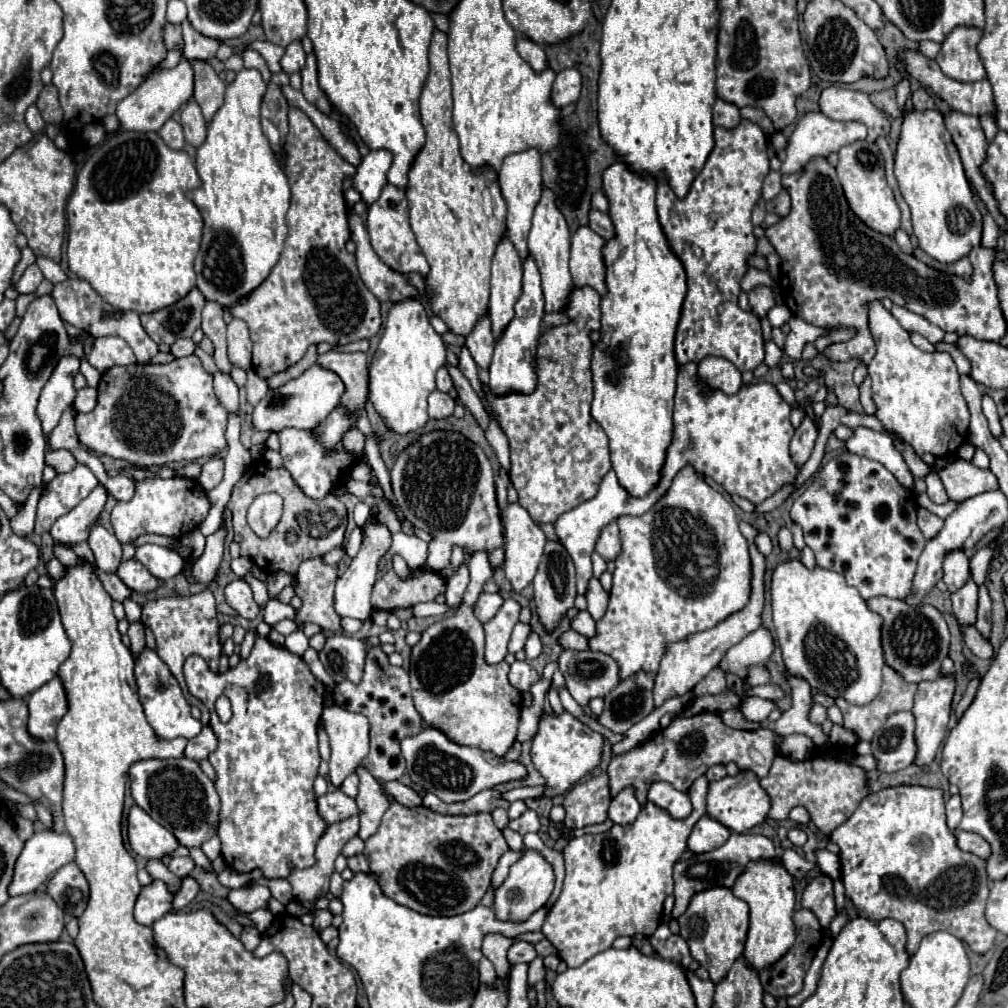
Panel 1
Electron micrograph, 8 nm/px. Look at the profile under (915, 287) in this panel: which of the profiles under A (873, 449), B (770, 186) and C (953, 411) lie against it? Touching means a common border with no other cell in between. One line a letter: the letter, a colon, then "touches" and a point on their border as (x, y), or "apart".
A: apart
B: touches (781, 182)
C: touches (870, 331)

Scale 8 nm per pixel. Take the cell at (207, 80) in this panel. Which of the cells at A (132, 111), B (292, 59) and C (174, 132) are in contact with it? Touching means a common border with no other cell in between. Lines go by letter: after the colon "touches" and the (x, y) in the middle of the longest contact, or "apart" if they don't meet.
A: touches (193, 77)
B: apart
C: apart

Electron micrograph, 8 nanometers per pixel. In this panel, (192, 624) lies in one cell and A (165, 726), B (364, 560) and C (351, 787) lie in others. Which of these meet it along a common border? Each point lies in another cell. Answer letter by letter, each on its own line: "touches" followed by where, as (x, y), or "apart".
A: touches (174, 676)
B: apart
C: apart

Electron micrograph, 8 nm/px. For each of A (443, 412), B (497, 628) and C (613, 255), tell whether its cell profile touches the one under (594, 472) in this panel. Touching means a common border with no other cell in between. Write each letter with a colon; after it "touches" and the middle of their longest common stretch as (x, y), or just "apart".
A: apart
B: apart
C: touches (603, 431)

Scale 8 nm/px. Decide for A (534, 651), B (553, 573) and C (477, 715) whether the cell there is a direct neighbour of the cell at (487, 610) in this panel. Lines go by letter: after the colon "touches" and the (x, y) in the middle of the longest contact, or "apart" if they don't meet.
A: apart
B: apart
C: touches (473, 609)

